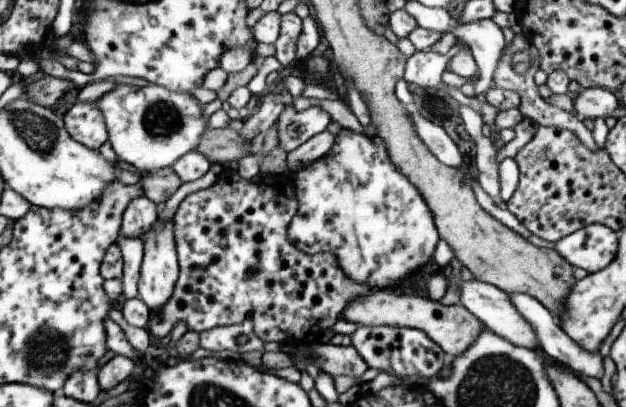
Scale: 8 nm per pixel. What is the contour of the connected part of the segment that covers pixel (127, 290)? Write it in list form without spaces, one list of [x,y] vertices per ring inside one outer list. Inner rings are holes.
[[[120,230],[117,241],[115,242],[120,250],[122,257],[122,285],[121,300],[137,297],[137,281],[142,259],[142,239],[132,237],[126,239]]]

